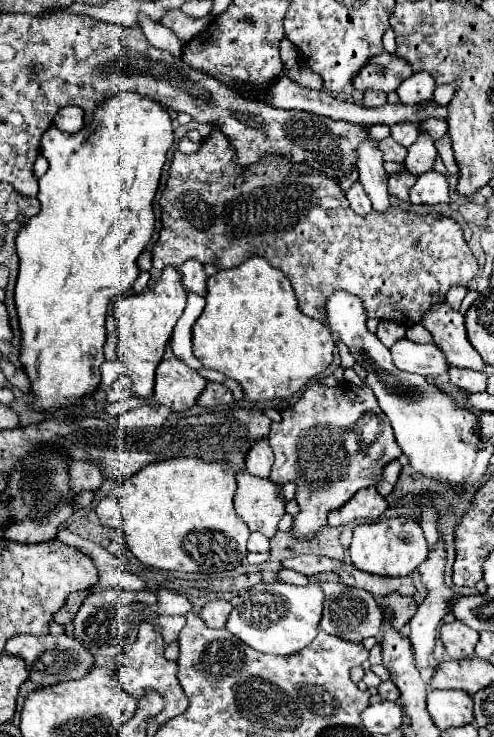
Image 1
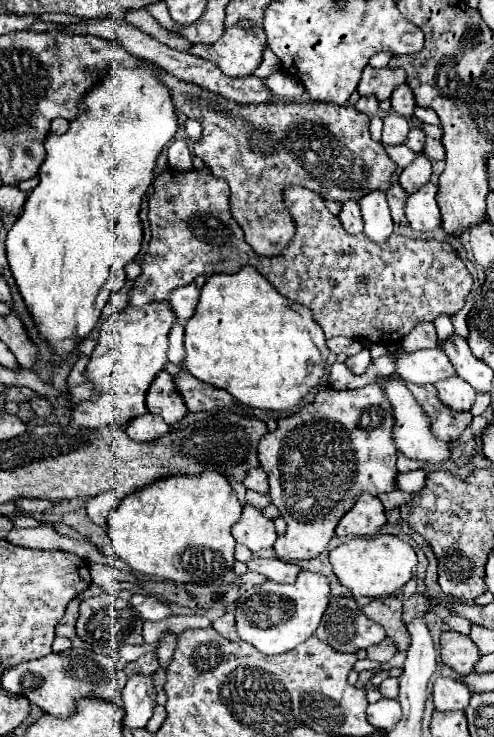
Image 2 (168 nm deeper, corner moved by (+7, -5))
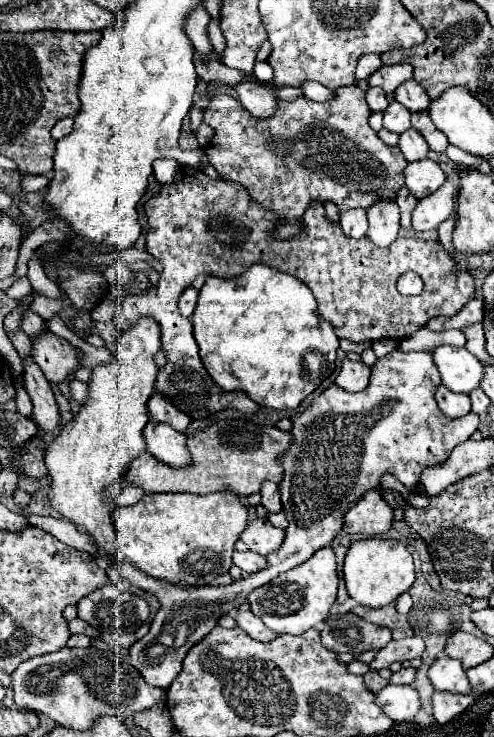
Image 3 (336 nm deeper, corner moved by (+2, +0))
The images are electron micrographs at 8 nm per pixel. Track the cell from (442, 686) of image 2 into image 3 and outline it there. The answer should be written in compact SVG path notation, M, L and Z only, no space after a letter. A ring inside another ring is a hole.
M441 655L427 673L431 685L439 691L451 691L451 693L471 693L469 691L469 679L457 659L451 659L447 655Z

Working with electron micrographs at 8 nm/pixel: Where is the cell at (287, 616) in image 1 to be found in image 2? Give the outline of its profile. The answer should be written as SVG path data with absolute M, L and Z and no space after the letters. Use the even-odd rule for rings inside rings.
M300 572L294 584L266 582L238 600L234 612L238 636L262 654L284 654L314 634L328 606L328 594L330 588L326 576L314 572Z

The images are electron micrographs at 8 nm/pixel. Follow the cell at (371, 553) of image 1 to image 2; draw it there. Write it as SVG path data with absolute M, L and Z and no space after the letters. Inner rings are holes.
M374 536L374 538L352 538L330 552L330 564L340 584L344 584L354 598L360 596L384 596L400 590L412 576L418 564L414 548L398 536Z

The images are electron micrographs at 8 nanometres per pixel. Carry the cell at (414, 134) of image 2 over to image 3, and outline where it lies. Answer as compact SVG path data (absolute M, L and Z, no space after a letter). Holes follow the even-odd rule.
M409 129L409 131L403 131L401 137L399 137L399 149L403 151L405 159L407 161L419 161L419 159L425 159L427 153L429 153L429 147L423 139L423 135L415 129Z

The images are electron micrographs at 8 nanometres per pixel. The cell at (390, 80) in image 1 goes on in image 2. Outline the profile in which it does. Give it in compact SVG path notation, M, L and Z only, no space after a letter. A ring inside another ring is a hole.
M366 66L356 90L360 96L374 94L374 96L378 96L378 100L388 100L390 94L394 92L394 88L398 84L404 84L404 80L406 80L406 72L402 68L390 70L390 68Z

